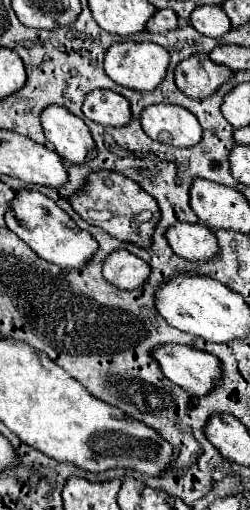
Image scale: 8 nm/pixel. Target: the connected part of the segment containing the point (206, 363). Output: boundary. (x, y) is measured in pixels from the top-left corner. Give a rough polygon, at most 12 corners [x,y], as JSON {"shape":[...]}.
{"shape":[[186,345],[154,349],[162,373],[190,395],[222,379],[218,357]]}

